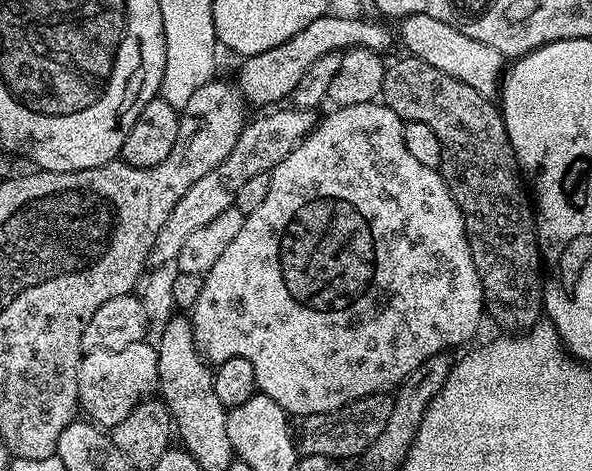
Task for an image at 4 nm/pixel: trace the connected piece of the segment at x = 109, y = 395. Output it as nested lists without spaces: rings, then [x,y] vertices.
[[[140,340],[123,350],[95,350],[85,352],[79,366],[80,411],[92,423],[102,429],[111,430],[135,410],[141,401],[150,399],[158,391],[159,358],[152,343]]]

